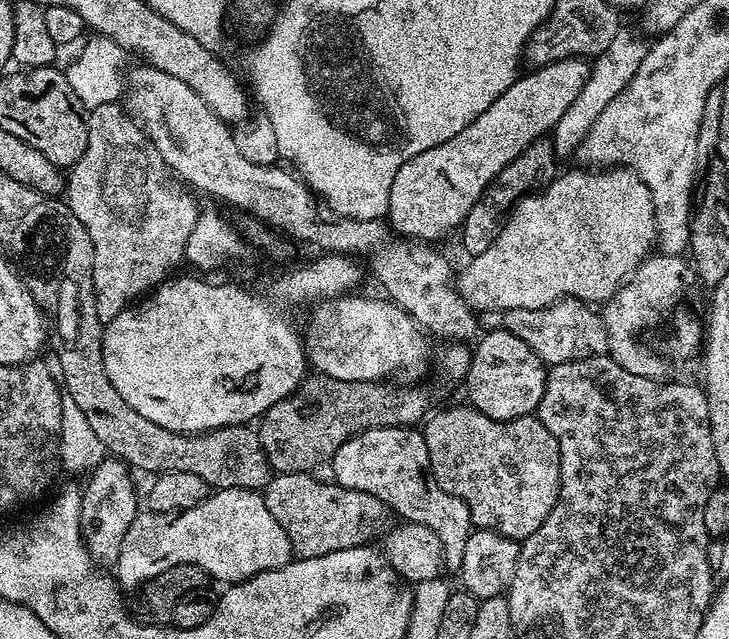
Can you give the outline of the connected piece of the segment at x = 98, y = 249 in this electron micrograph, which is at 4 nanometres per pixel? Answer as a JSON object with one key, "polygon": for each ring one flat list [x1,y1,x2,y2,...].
{"polygon":[[119,103,103,104,88,112,86,150,67,173,66,203,74,218,86,226,86,234,90,234,94,246,94,290,98,318,104,325,137,298,159,288,177,271,179,264,185,263,184,251,195,232,202,208,196,205,197,197,183,183,172,184,171,179,154,142,150,142,144,129]]}

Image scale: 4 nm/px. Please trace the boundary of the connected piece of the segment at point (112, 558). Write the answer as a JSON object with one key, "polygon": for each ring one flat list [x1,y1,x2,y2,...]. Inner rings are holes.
{"polygon":[[105,458,87,477,88,485,83,485,80,501,80,532,84,536,84,546,92,559,100,566,115,565,126,539,126,530,138,514,136,508,136,484,132,481,133,469,123,460]]}

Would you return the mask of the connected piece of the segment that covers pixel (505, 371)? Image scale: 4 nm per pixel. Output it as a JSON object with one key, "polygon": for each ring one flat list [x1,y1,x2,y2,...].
{"polygon":[[493,328,483,334,484,337,481,335,475,341,470,368,462,381,463,387,468,387,467,403,491,420,513,420,533,415,542,402,548,377,544,361,526,346,526,342,522,342,522,338,514,338,514,334,505,328]]}

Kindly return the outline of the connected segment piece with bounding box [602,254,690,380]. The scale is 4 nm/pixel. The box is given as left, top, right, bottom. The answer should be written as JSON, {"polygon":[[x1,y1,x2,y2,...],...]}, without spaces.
{"polygon":[[650,254,621,284,611,300,603,305,602,315,608,331,608,352,612,360,622,366,622,370,630,370,630,374,645,376,651,380,663,377,664,360,650,345,640,341,640,331,658,323,664,315,667,317,677,307,675,304,684,296,684,279,687,276,690,276,690,264,683,255]]}

